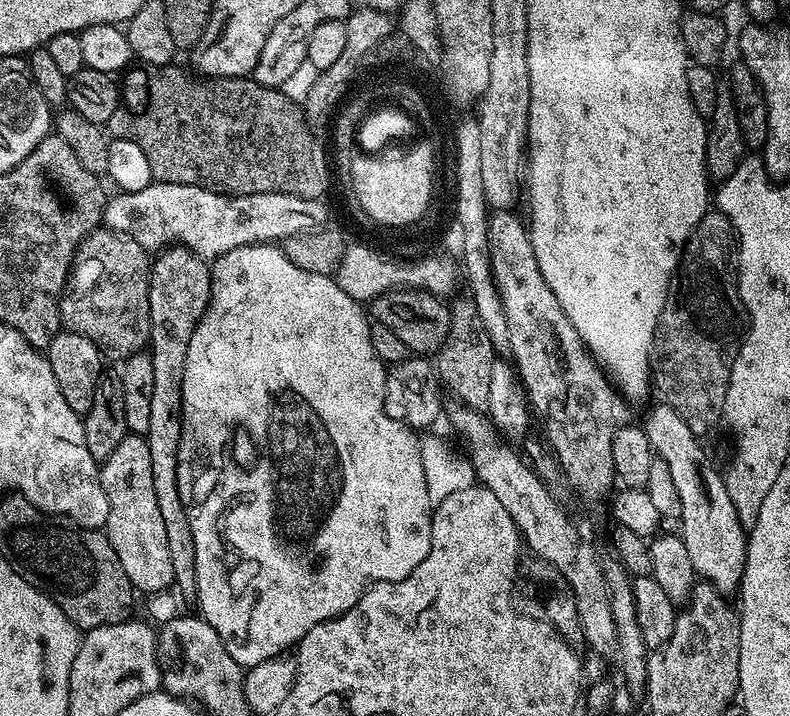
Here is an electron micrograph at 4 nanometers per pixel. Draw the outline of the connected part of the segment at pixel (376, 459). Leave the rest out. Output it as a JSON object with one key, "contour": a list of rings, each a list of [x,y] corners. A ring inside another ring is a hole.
{"contour":[[[247,244],[238,246],[226,254],[216,257],[211,261],[212,269],[212,298],[208,302],[208,308],[204,311],[204,317],[196,323],[194,334],[190,334],[190,346],[186,346],[186,366],[182,370],[182,406],[184,407],[184,427],[190,433],[190,440],[196,443],[196,448],[209,460],[208,469],[196,480],[192,488],[192,500],[187,505],[188,521],[190,522],[190,534],[194,534],[194,574],[196,575],[196,599],[200,604],[199,615],[222,638],[226,650],[230,650],[230,658],[238,662],[241,668],[247,670],[258,666],[258,662],[266,662],[270,658],[287,653],[288,644],[299,645],[300,639],[307,634],[318,622],[329,620],[335,616],[341,616],[346,610],[350,610],[358,602],[360,595],[371,586],[381,582],[398,582],[406,578],[430,554],[430,534],[432,533],[432,513],[434,505],[430,494],[426,490],[426,474],[422,470],[422,454],[420,453],[421,437],[407,424],[390,418],[384,409],[384,387],[386,386],[386,365],[384,361],[374,354],[374,342],[370,342],[370,330],[372,324],[366,315],[365,309],[346,290],[336,285],[335,279],[322,274],[314,274],[310,270],[302,270],[290,262],[290,258],[284,256],[279,247],[267,244]]]}

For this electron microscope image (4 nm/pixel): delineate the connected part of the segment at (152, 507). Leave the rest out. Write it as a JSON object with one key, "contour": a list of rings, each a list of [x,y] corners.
{"contour":[[[131,434],[124,436],[122,442],[118,442],[114,454],[107,456],[99,465],[99,470],[100,481],[110,502],[106,535],[110,546],[114,546],[114,554],[118,554],[118,562],[122,562],[122,570],[126,570],[126,578],[130,578],[137,593],[169,591],[174,584],[174,565],[170,562],[170,546],[166,546],[166,526],[158,510],[158,497],[154,495],[154,474],[150,470],[150,446],[147,439]]]}

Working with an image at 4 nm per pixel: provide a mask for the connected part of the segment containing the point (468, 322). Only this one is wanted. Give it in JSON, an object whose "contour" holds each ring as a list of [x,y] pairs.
{"contour":[[[471,299],[459,300],[455,301],[456,305],[451,305],[452,328],[435,357],[434,367],[443,387],[447,391],[449,388],[456,395],[453,397],[459,403],[477,410],[484,410],[490,402],[490,366],[498,353],[492,347],[484,329],[480,327]]]}

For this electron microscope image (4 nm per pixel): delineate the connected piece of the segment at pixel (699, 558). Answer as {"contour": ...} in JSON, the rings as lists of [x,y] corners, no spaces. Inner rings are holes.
{"contour":[[[656,402],[642,419],[642,427],[655,459],[666,462],[666,470],[670,470],[670,478],[674,480],[674,490],[678,490],[678,535],[686,546],[686,554],[690,554],[692,569],[701,581],[713,584],[720,592],[735,593],[744,573],[748,538],[745,525],[734,510],[734,502],[730,502],[724,476],[712,469],[701,441],[669,404]]]}

